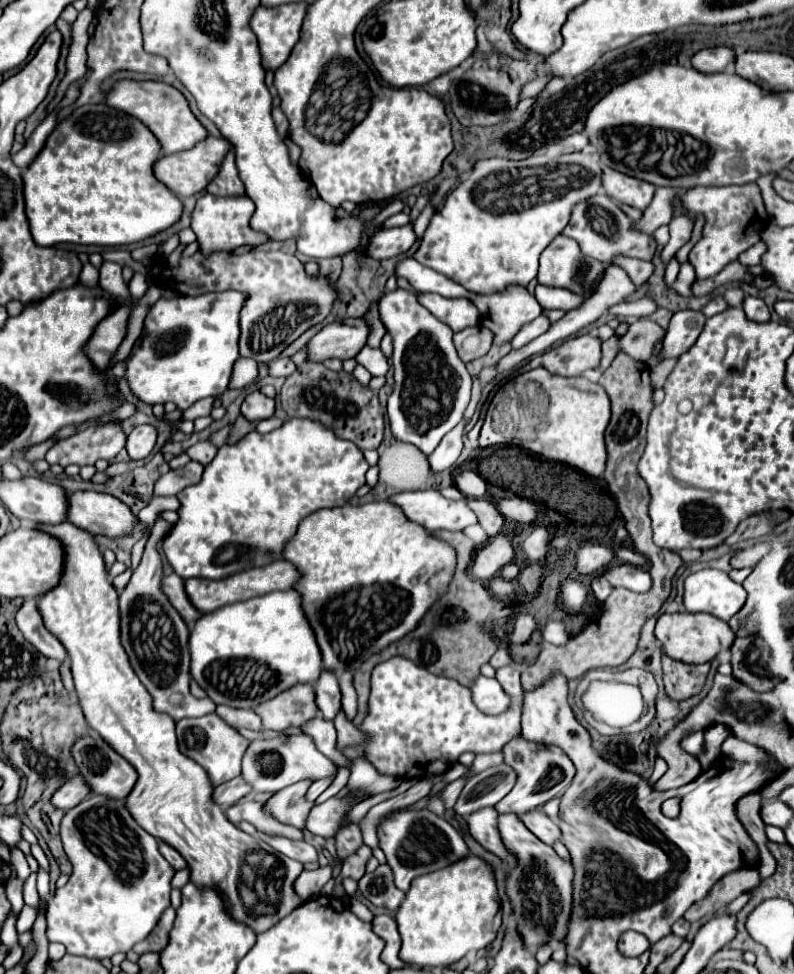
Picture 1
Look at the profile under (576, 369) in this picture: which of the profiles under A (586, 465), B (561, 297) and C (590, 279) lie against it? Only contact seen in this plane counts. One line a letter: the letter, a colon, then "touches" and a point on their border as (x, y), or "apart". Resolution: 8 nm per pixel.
A: touches (551, 372)
B: apart
C: apart

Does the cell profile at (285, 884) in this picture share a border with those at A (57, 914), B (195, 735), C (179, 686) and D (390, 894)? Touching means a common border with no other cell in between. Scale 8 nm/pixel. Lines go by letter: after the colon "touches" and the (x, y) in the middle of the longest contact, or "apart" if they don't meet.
A: touches (137, 822)
B: touches (191, 758)
C: touches (134, 670)
D: apart

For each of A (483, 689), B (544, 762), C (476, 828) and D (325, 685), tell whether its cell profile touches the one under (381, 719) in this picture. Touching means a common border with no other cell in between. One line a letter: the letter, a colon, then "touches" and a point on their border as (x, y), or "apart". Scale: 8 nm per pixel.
A: touches (485, 712)
B: touches (508, 741)
C: apart
D: apart

